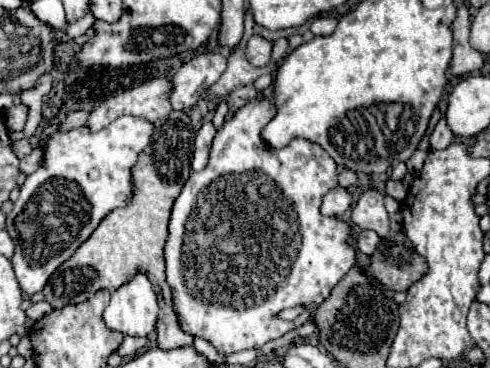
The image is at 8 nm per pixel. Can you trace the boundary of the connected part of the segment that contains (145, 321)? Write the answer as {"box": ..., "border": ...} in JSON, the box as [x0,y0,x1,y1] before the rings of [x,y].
{"box":[104,274,158,336],"border":[[[136,274],[112,292],[110,304],[104,310],[104,322],[126,336],[148,336],[156,328],[158,312],[150,280],[144,274]]]}

